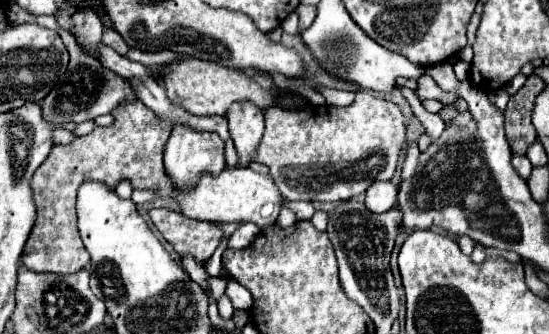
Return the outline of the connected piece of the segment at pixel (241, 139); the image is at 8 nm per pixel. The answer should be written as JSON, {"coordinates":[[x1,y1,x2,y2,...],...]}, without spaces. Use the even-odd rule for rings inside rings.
{"coordinates":[[238,102,230,106,226,118,230,122,230,138,240,156,238,166,248,166,252,162,250,156,264,134,264,110,250,102]]}

